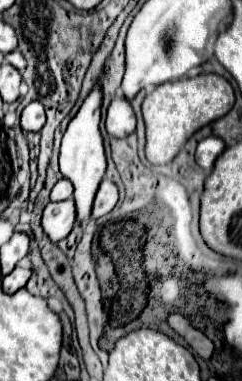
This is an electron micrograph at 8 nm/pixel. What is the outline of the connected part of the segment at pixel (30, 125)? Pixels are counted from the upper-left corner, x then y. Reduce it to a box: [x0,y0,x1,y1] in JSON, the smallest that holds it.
[21,101,45,131]

